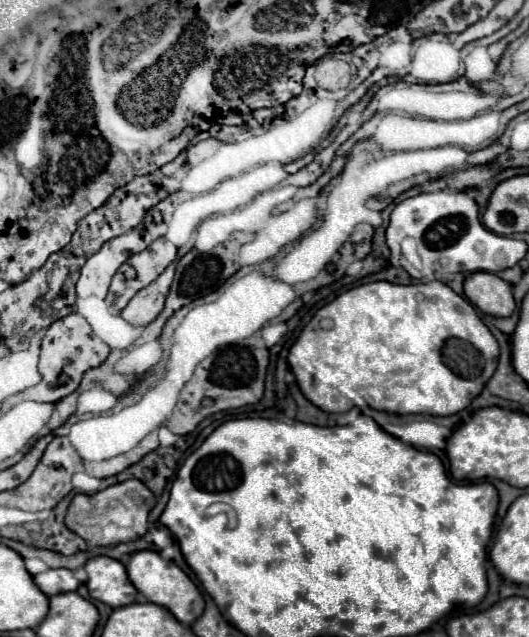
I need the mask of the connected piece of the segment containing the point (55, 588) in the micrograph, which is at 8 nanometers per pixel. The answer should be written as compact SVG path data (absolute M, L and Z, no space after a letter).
M47 569L39 575L35 575L33 579L39 585L39 589L49 597L53 597L57 593L77 591L77 587L79 587L79 581L73 577L73 573L69 569Z

